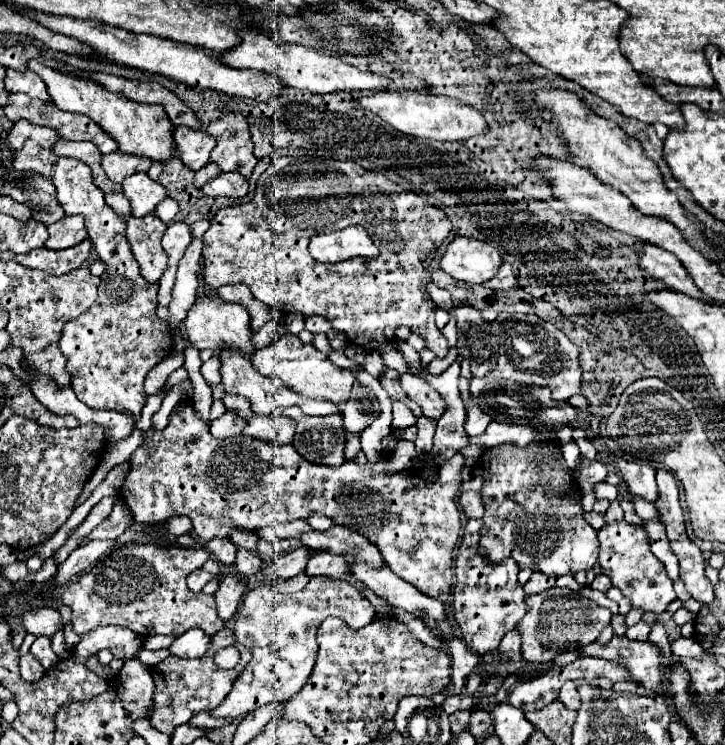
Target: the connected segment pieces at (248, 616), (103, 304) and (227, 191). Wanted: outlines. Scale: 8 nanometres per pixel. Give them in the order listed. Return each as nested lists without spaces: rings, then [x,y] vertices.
[[[314,577],[294,595],[280,593],[272,585],[260,585],[246,593],[240,613],[234,619],[234,637],[252,651],[250,663],[234,681],[228,697],[210,713],[218,719],[244,719],[258,707],[272,701],[286,701],[298,693],[312,673],[317,657],[317,630],[330,615],[344,615],[350,629],[362,629],[374,617],[374,609],[350,583],[338,579]]]
[[[28,139],[20,151],[12,151],[10,163],[16,171],[32,169],[32,171],[38,171],[44,177],[52,179],[52,183],[56,185],[56,199],[58,199],[60,207],[64,209],[66,215],[80,213],[84,217],[88,239],[94,243],[100,261],[106,265],[106,271],[100,275],[96,303],[80,317],[68,321],[68,325],[64,325],[64,329],[62,329],[60,351],[68,359],[68,373],[72,375],[72,389],[74,389],[76,397],[80,397],[80,401],[84,401],[86,405],[92,405],[98,409],[128,409],[130,413],[140,415],[140,411],[146,403],[146,393],[142,387],[146,373],[152,367],[156,367],[164,357],[168,357],[174,349],[172,329],[170,329],[168,321],[164,321],[156,315],[158,285],[146,281],[140,275],[136,259],[132,257],[132,251],[128,249],[128,241],[124,237],[124,221],[120,221],[120,215],[116,215],[106,205],[104,193],[92,183],[92,173],[90,173],[88,165],[84,165],[80,159],[56,157],[52,149],[40,147],[32,139]]]
[[[236,171],[220,173],[212,181],[208,181],[202,187],[202,191],[204,191],[204,195],[210,195],[210,197],[240,199],[240,197],[244,197],[248,193],[248,181],[240,173],[236,173]]]

